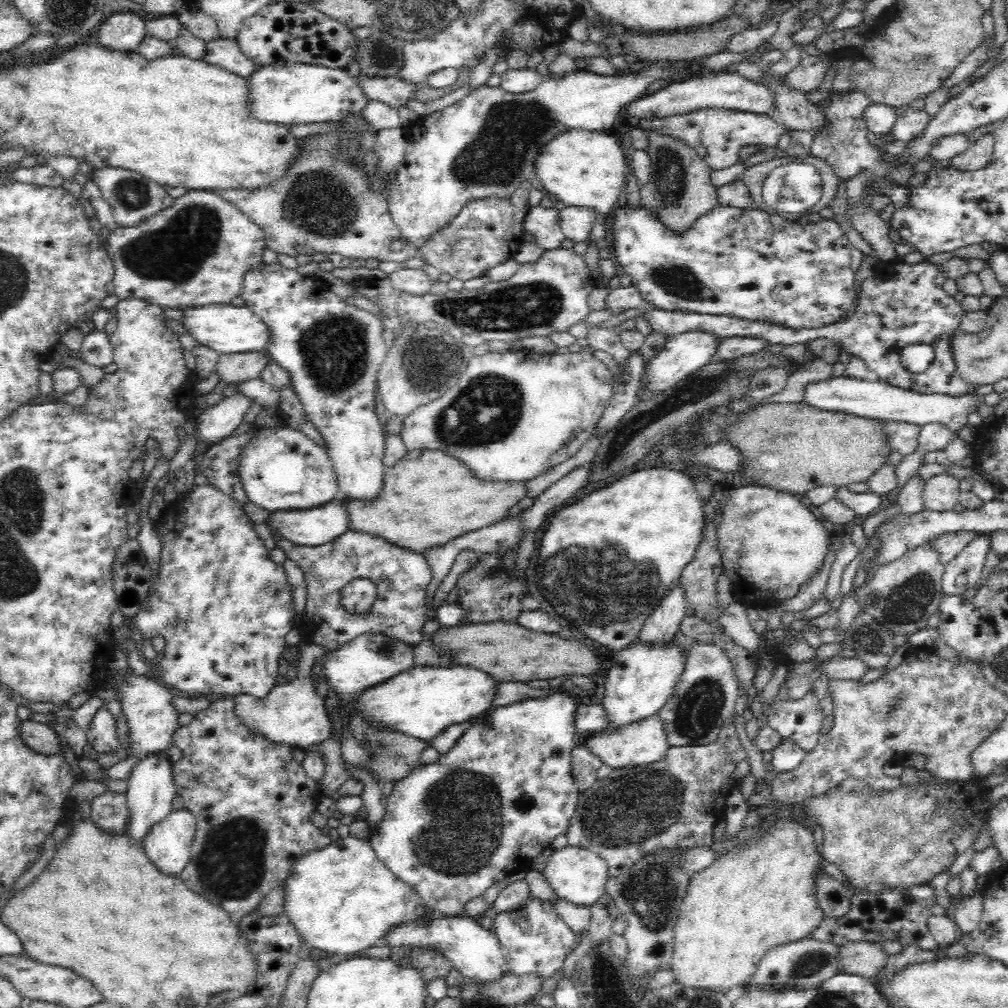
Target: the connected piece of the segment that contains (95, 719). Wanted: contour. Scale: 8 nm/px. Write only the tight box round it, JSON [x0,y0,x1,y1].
[85,706,123,753]

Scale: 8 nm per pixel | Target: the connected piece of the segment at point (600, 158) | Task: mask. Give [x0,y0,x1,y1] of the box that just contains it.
[534,129,628,215]

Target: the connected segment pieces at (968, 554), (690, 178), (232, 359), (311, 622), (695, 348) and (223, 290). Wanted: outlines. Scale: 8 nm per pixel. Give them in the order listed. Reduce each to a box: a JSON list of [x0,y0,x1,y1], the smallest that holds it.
[[941,534,990,594],[640,130,719,232],[215,351,270,383],[273,529,433,653],[640,331,722,396],[108,190,264,309]]

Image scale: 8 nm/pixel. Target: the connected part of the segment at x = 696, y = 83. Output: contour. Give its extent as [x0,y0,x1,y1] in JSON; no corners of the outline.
[624,70,774,118]

